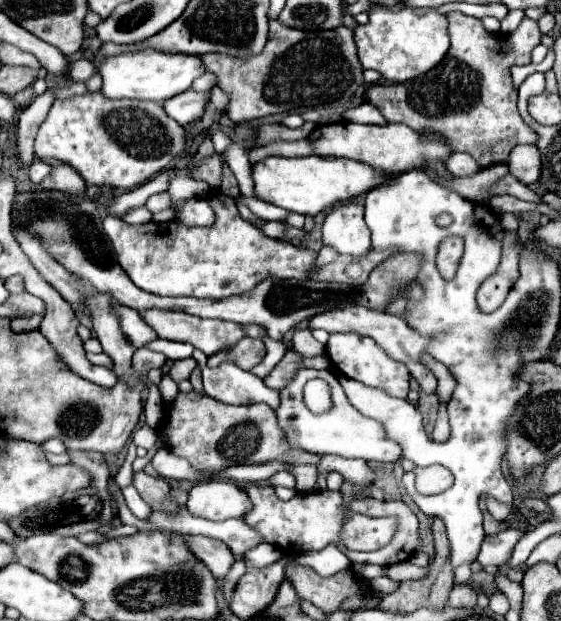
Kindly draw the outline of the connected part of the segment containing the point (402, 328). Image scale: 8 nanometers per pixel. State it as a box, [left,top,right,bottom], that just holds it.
[310,305,436,395]

